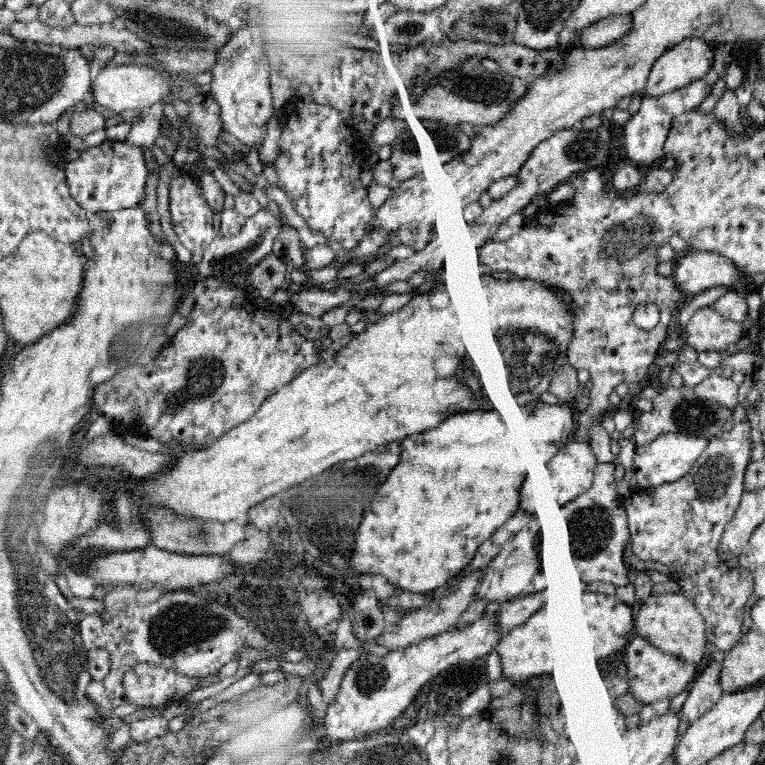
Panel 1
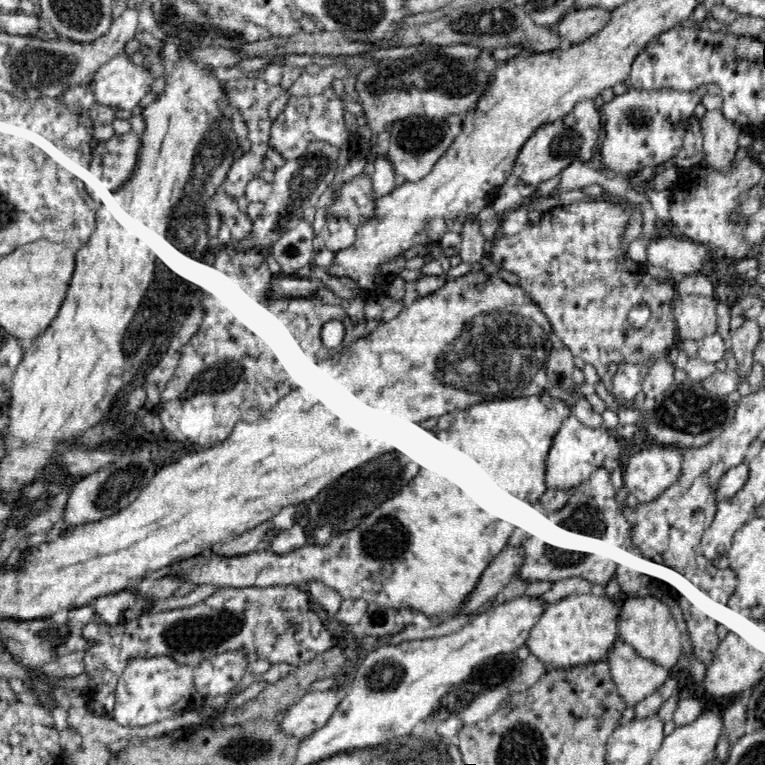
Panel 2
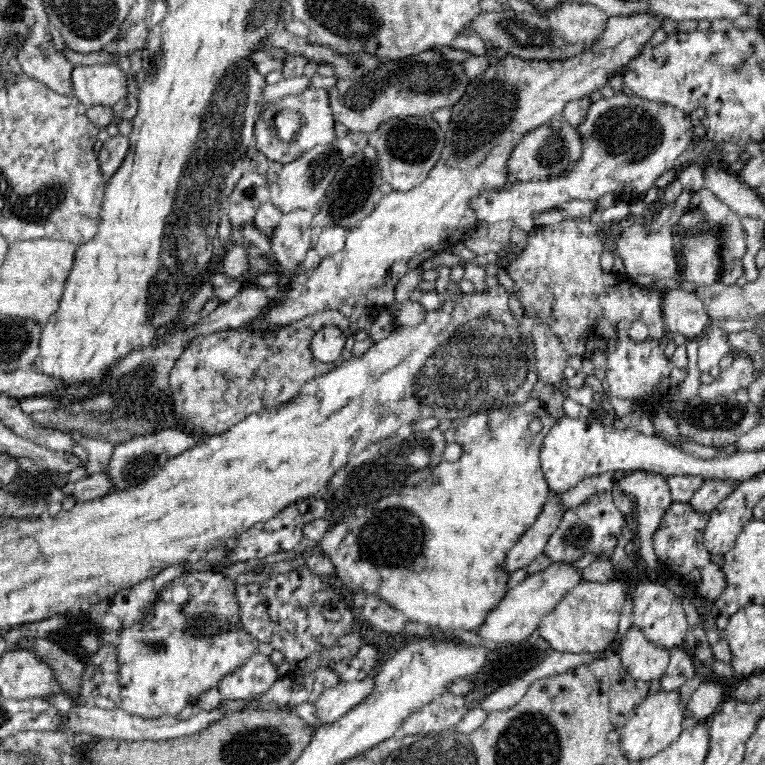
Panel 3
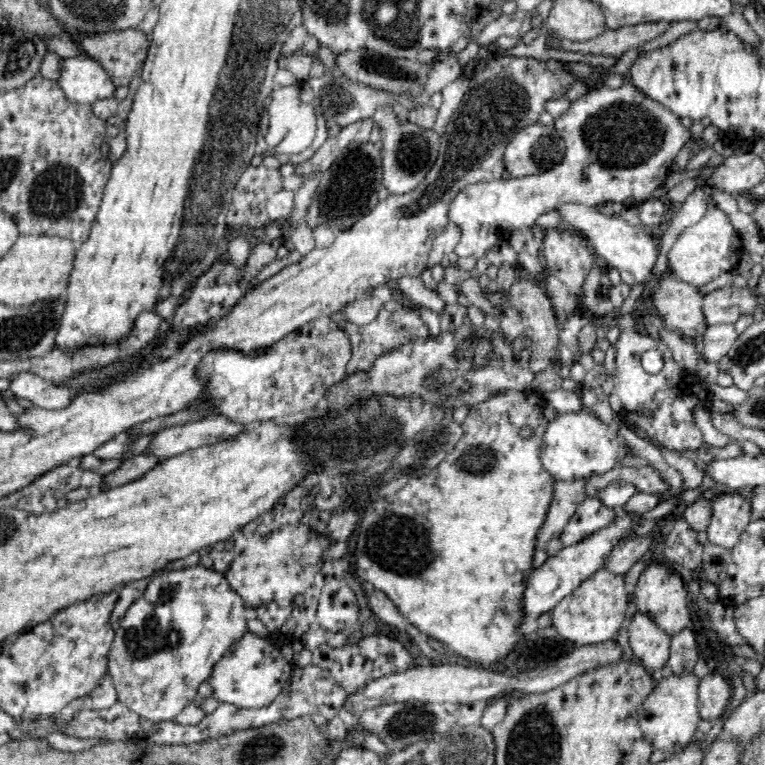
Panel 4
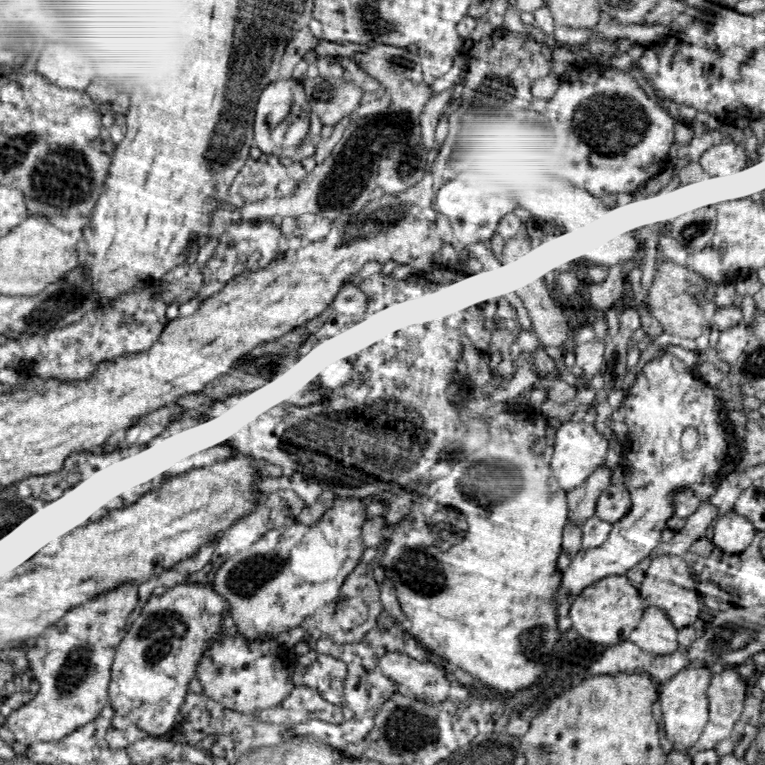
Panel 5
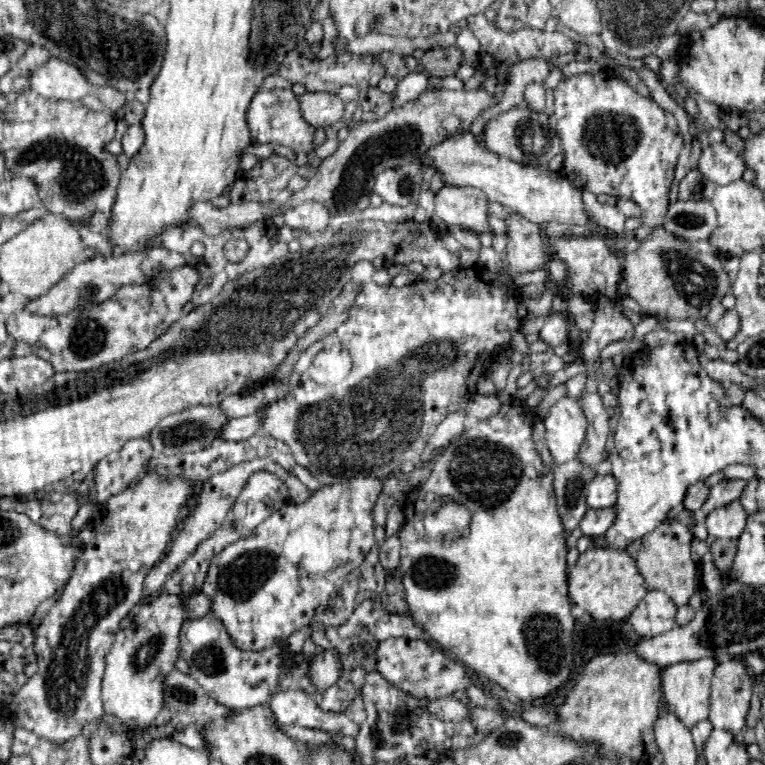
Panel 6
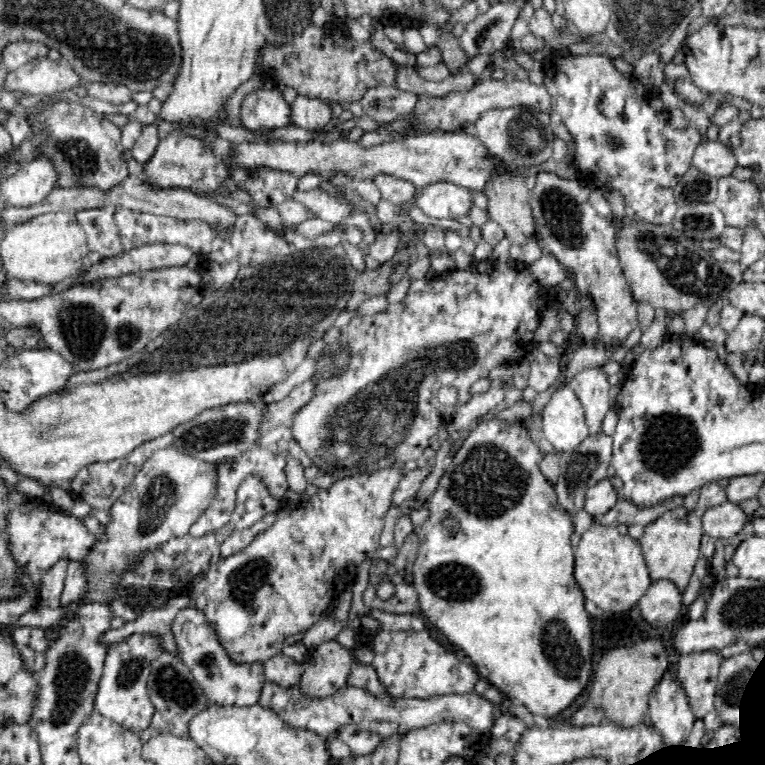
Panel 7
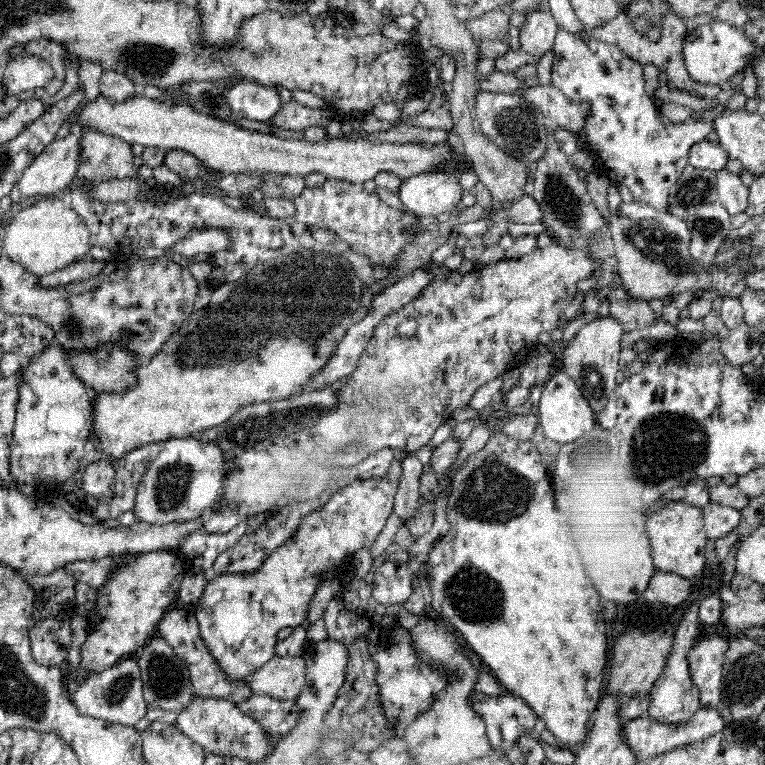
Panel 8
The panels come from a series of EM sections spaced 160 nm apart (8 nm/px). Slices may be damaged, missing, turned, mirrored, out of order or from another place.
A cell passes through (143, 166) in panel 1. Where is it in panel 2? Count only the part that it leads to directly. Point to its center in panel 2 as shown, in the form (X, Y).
(114, 162)

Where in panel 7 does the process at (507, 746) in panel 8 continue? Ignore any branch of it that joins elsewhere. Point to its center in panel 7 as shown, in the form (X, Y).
(353, 705)

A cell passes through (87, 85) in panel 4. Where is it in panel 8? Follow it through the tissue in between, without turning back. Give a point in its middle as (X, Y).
(27, 73)

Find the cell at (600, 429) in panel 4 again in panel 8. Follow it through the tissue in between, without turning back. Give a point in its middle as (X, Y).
(565, 415)

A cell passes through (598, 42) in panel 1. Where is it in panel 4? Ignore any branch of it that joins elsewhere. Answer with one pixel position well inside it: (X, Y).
(573, 17)

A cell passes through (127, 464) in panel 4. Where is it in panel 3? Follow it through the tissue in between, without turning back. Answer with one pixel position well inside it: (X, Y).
(94, 486)

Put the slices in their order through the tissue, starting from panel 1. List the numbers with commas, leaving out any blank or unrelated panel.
1, 2, 3, 4, 5, 6, 7, 8

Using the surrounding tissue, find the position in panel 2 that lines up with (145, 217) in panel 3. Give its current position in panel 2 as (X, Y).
(148, 212)

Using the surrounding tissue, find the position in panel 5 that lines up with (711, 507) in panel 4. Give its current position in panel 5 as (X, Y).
(717, 519)

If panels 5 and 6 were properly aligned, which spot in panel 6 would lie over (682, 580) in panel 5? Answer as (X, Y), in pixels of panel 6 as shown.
(677, 569)

